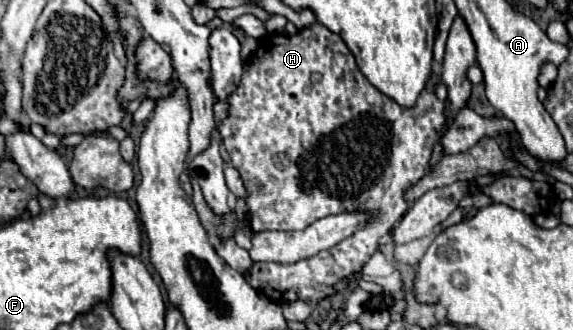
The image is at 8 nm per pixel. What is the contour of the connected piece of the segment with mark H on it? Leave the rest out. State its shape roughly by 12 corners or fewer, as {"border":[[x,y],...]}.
{"border":[[315,22],[259,40],[227,116],[249,226],[365,226],[245,280],[319,304],[409,204],[445,128],[433,76],[381,94]]}

